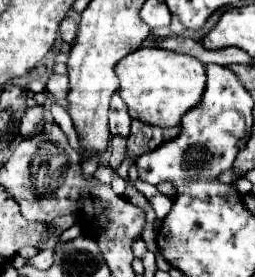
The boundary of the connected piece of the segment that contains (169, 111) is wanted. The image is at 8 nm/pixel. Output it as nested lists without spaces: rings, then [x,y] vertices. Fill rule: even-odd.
[[[140,47],[126,55],[118,61],[116,75],[120,79],[118,93],[128,105],[130,117],[158,127],[178,125],[182,115],[200,101],[206,85],[206,67],[198,59],[158,47]]]

